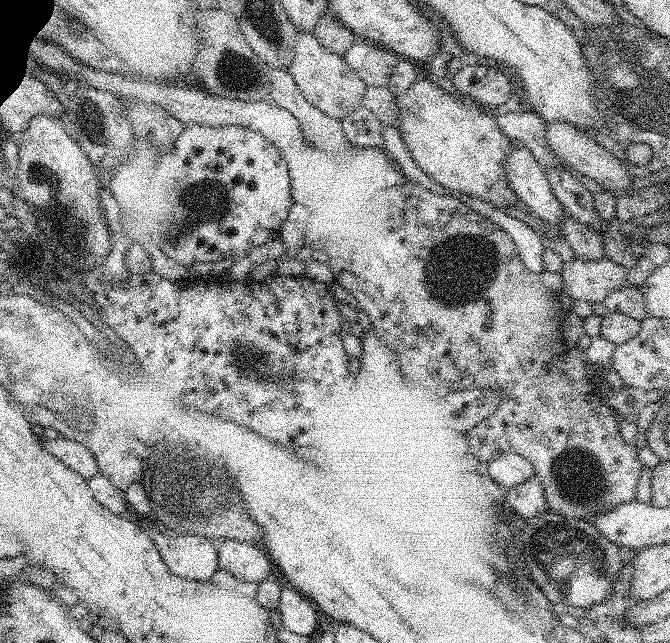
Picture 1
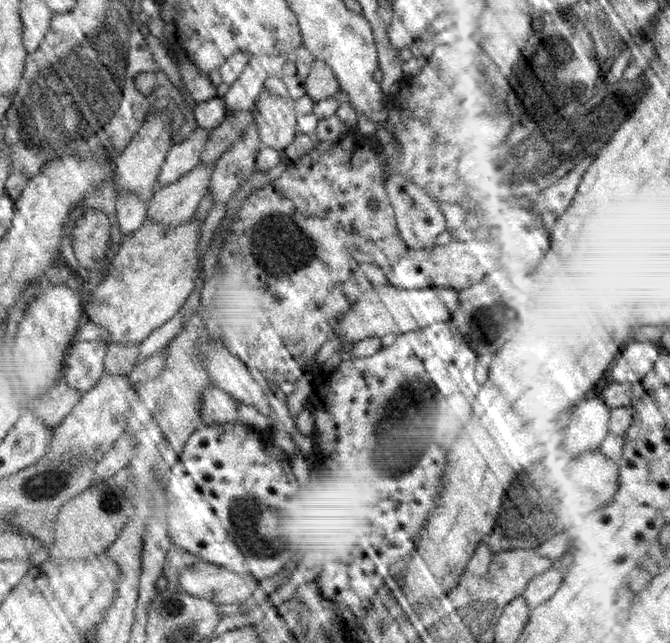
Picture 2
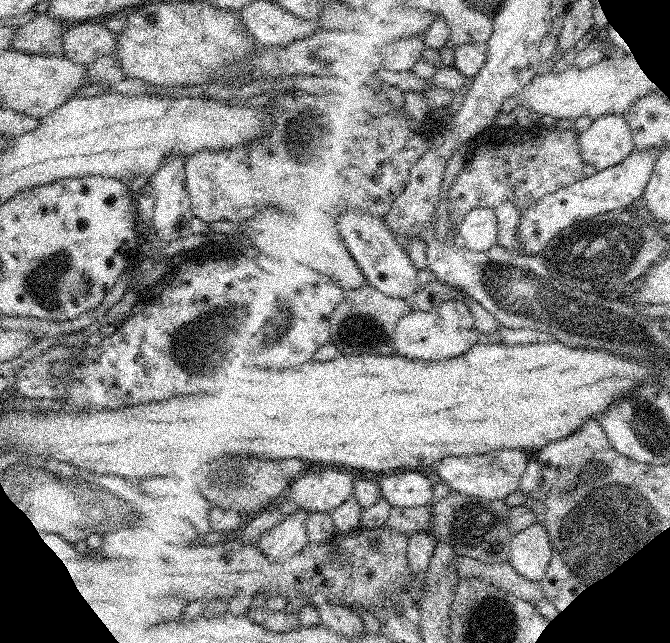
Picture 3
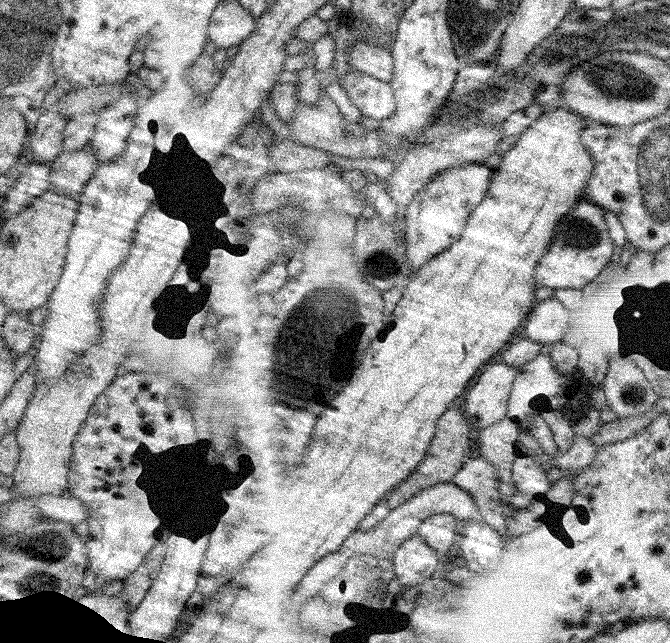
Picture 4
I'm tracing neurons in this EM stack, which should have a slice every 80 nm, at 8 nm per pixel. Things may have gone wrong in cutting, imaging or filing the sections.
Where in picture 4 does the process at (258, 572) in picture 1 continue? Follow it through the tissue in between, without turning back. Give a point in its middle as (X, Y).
(487, 401)

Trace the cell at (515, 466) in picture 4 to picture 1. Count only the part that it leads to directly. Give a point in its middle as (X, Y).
(191, 557)

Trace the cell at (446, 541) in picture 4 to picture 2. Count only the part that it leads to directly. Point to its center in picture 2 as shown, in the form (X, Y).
(539, 589)

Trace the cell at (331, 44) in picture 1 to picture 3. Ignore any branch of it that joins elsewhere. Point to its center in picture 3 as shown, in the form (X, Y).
(42, 37)

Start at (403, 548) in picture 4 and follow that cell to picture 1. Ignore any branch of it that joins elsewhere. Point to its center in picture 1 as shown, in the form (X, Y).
(75, 455)

